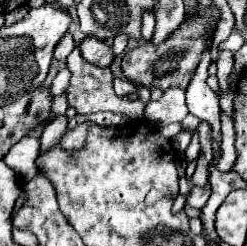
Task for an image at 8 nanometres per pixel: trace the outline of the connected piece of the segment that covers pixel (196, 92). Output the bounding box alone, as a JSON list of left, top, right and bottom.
[186,48,220,160]

